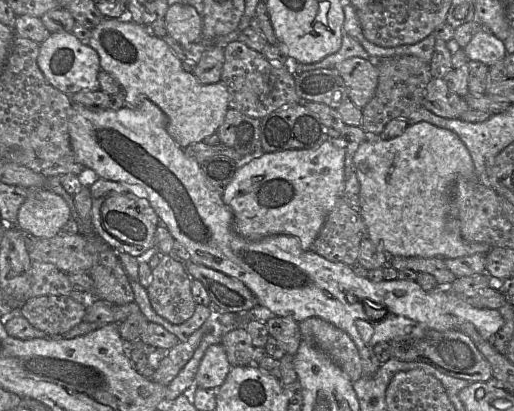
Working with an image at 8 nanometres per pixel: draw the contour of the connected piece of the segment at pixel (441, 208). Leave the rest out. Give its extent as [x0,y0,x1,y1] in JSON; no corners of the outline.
[353,121,492,259]

